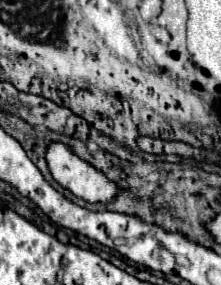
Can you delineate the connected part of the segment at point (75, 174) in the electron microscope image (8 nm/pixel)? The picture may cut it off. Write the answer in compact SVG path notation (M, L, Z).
M52 143L46 153L46 161L52 177L76 197L90 203L108 203L118 195L118 185L112 183L104 173L76 157L66 145Z

